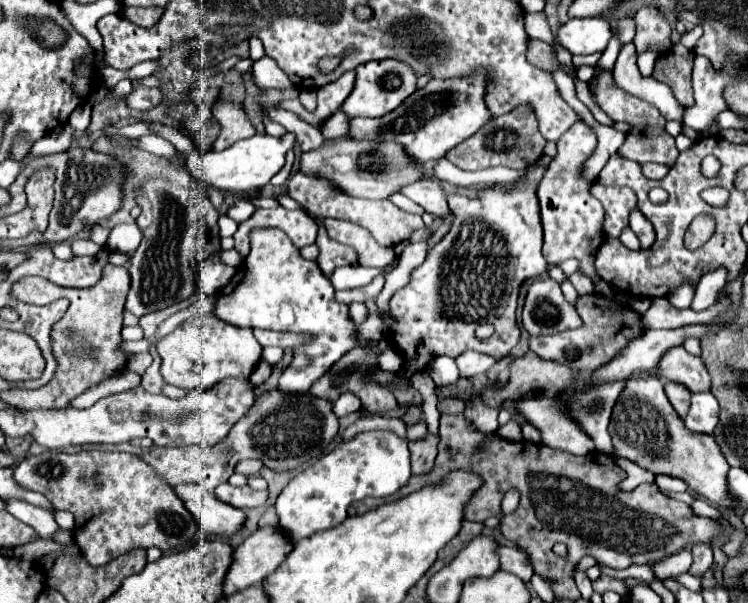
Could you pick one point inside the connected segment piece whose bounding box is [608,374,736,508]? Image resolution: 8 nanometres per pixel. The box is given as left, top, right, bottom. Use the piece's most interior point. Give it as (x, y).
(644, 428)

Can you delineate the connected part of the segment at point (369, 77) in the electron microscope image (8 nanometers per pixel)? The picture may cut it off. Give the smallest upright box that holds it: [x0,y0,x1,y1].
[340,60,416,118]

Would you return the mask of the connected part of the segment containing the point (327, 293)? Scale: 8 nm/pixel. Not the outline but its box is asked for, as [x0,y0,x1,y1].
[214,230,354,394]

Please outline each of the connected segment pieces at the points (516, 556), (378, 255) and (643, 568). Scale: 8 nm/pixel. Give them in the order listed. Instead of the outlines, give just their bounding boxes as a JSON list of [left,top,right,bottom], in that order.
[[496,546,532,582],[324,218,394,268],[598,564,655,585]]

